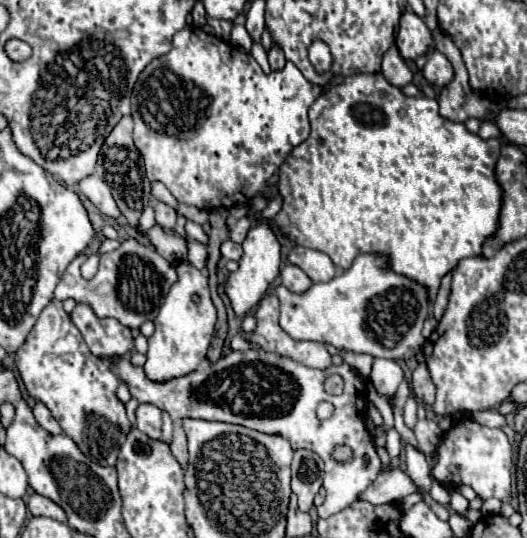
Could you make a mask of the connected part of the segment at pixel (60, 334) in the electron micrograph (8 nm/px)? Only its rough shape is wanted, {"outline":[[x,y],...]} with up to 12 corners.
{"outline":[[52,301],[16,351],[28,393],[100,465],[130,433],[118,377]]}

